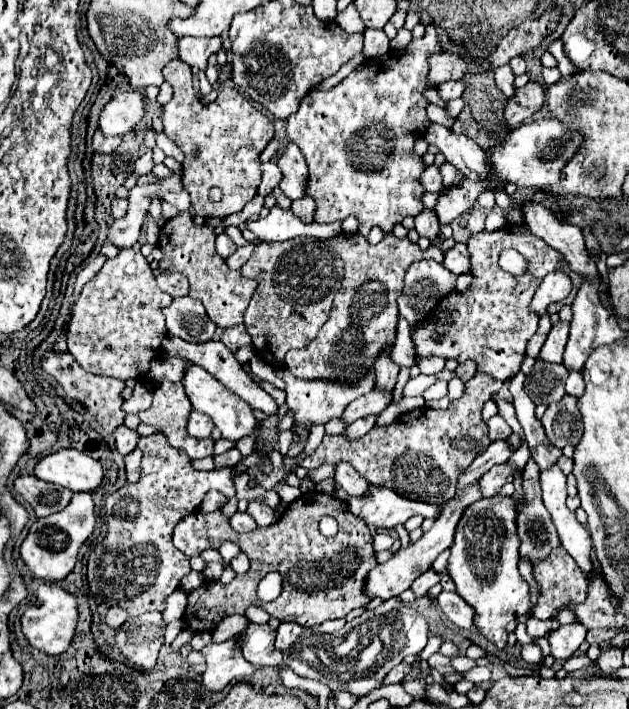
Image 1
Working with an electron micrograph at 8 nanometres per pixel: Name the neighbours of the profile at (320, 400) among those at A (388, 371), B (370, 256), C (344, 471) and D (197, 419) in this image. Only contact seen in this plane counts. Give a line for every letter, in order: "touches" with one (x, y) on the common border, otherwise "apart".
A: touches (374, 376)
B: touches (325, 377)
C: apart
D: apart

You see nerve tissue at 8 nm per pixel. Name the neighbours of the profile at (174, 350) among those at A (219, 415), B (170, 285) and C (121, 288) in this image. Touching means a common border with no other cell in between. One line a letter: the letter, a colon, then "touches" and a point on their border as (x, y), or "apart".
A: touches (224, 384)
B: apart
C: touches (161, 344)

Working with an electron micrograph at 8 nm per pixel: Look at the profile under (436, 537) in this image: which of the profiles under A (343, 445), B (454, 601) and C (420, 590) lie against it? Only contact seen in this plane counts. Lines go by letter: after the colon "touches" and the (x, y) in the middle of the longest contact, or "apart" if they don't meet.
A: touches (450, 498)
B: apart
C: touches (418, 576)

